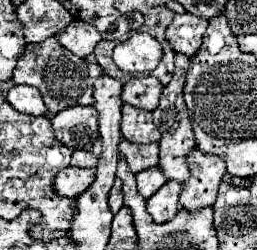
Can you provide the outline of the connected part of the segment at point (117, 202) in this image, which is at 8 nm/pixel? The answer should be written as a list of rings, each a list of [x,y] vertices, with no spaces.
[[[119,177],[115,179],[115,185],[109,191],[109,207],[113,213],[117,213],[123,207],[123,193],[121,193],[121,181]]]

